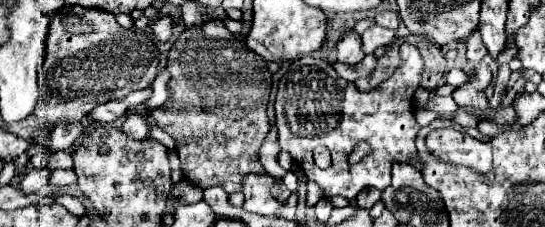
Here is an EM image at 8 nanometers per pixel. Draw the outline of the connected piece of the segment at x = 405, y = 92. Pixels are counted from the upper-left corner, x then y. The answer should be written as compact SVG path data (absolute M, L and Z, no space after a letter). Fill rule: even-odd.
M401 44L399 56L403 66L397 68L389 80L369 92L363 92L355 84L343 80L329 62L313 56L293 60L279 80L275 104L279 144L301 166L305 176L323 188L325 198L345 196L351 200L363 188L383 190L391 182L391 164L395 162L413 164L419 170L423 168L415 148L419 124L413 116L413 92L419 88L423 60L413 44ZM359 140L367 140L371 144L371 154L359 164L349 164L349 152ZM317 144L325 144L331 150L333 162L327 170L321 170L313 162L313 148Z

